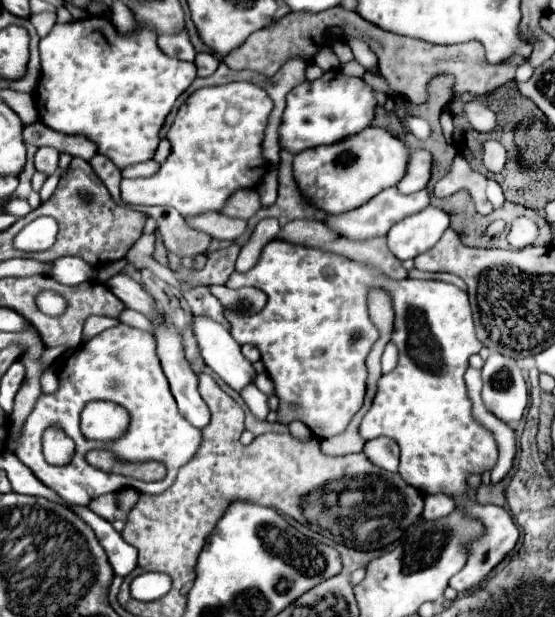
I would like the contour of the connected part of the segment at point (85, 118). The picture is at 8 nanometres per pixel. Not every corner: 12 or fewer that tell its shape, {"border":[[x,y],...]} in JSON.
{"border":[[106,16],[40,40],[40,120],[150,160],[196,66]]}

